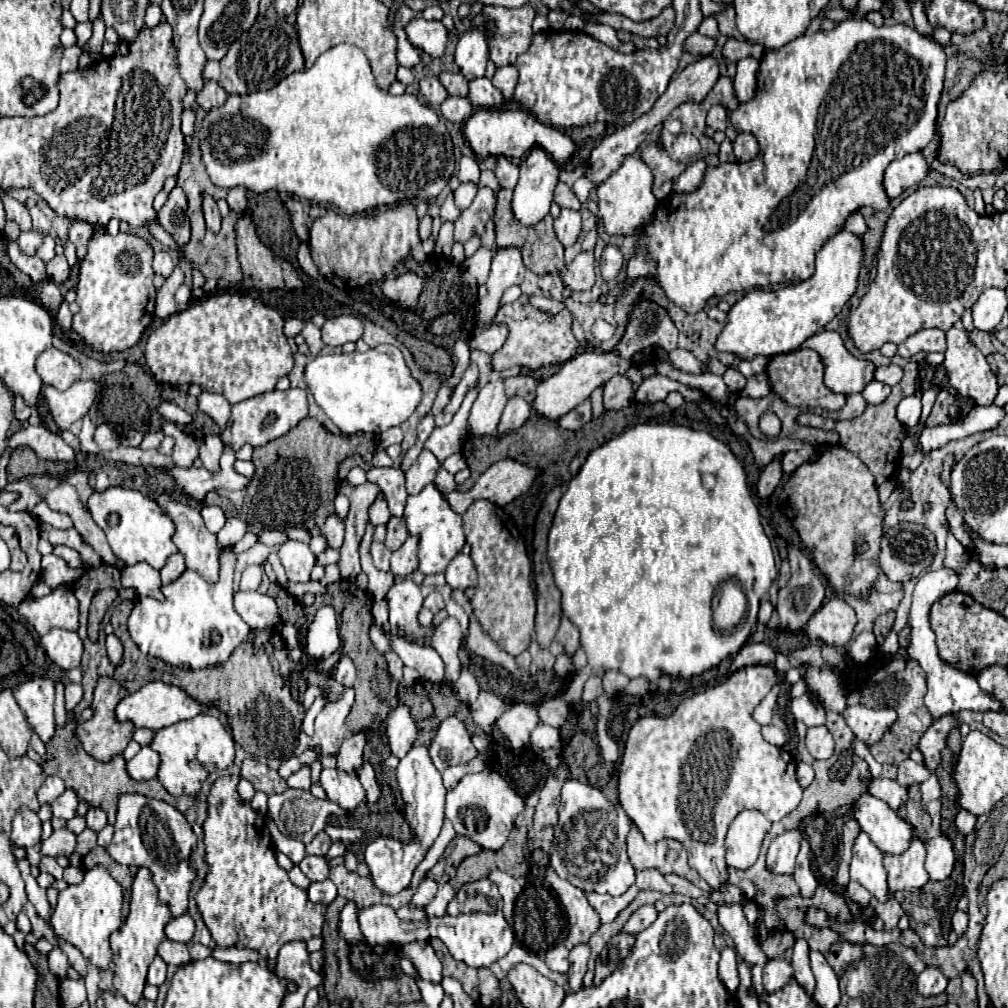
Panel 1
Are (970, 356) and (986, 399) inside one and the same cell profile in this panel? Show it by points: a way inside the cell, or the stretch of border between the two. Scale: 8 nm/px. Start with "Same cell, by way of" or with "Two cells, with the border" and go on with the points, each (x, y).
Same cell, by way of (974, 377)

